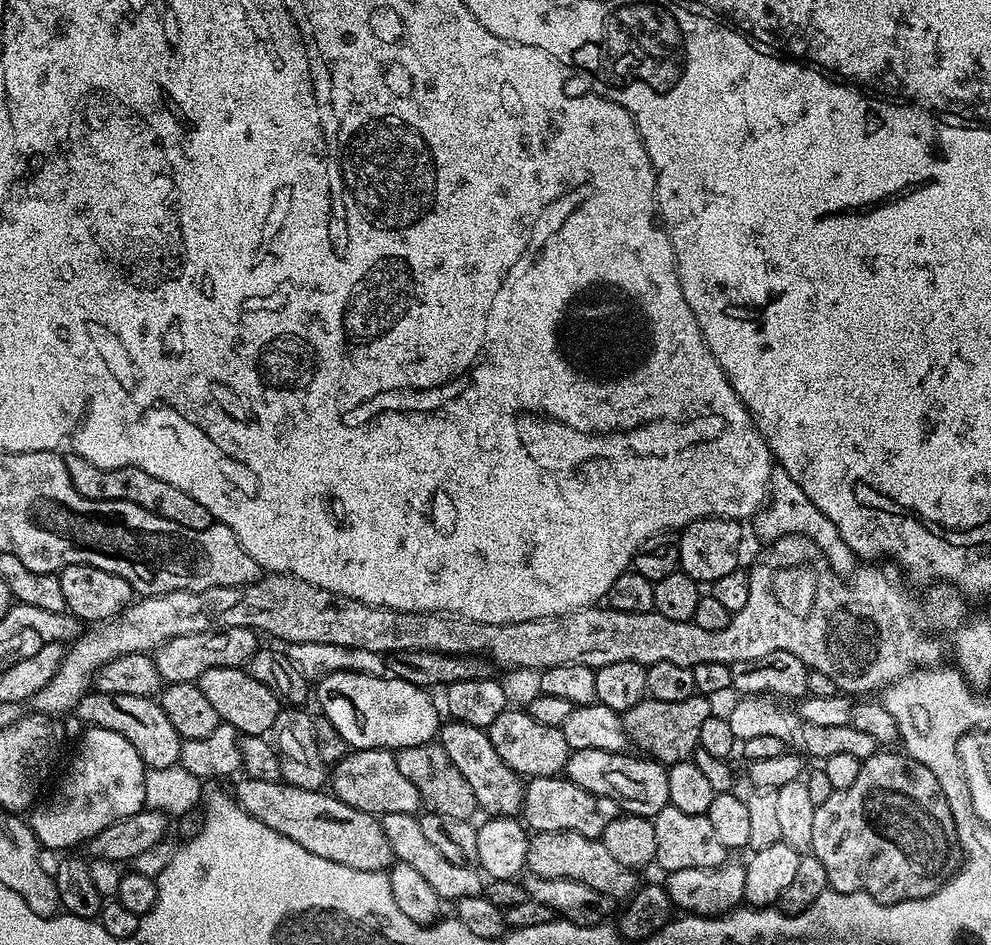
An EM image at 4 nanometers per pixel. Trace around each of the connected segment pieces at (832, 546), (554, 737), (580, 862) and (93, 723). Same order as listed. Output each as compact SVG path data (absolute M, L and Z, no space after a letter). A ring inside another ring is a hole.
M779 466L773 467L770 495L767 497L766 507L755 517L754 523L756 523L757 534L764 539L764 542L777 540L779 536L789 536L792 532L809 536L819 546L822 555L828 559L828 565L835 572L851 573L857 563L856 553L850 550L850 546L846 546L842 534L838 534L838 526L834 526L834 522L830 522L830 518L826 518L826 514L822 514L822 510L818 510L818 506L810 502L810 498L806 498L798 482L794 482L794 478L790 478L790 474L786 474Z
M526 710L512 711L498 714L486 730L498 758L524 778L561 775L567 769L570 755L563 727L546 726L546 722L538 722Z
M550 830L535 833L528 841L527 871L542 878L562 878L577 880L588 887L603 893L605 897L614 896L623 901L632 895L638 887L637 873L631 868L622 866L606 850L603 839L594 836L583 836L566 830Z
M95 690L81 700L74 709L85 725L93 728L114 730L114 734L122 734L138 750L145 765L151 768L175 768L180 762L180 745L182 743L174 722L161 710L155 699L132 694L106 694Z

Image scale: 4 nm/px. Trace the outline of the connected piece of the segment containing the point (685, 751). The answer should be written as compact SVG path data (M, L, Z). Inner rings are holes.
M693 694L682 702L662 702L645 698L622 713L624 729L629 741L635 747L637 744L641 748L637 748L641 753L667 766L679 760L687 760L695 753L698 747L698 729L708 716L713 715L712 703L703 694Z

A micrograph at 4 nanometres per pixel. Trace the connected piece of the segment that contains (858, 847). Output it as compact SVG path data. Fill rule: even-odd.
M877 750L870 758L863 760L858 770L858 778L854 778L854 782L850 782L850 786L835 789L830 794L830 798L826 798L826 802L817 804L814 810L814 834L812 835L810 852L811 855L818 858L818 862L822 862L822 866L826 866L826 878L835 891L863 890L878 900L895 902L917 896L929 896L932 892L943 888L956 875L962 863L962 832L956 829L956 820L952 817L947 802L940 797L941 777L930 774L930 770L926 766L922 766L922 762L918 762L913 756L907 755L903 751L888 751L892 750Z

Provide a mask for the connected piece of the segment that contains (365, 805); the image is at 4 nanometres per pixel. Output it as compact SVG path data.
M362 748L349 751L330 772L330 792L342 802L363 812L383 814L386 812L421 811L422 805L414 782L409 782L398 770L398 762L391 751L383 748Z

